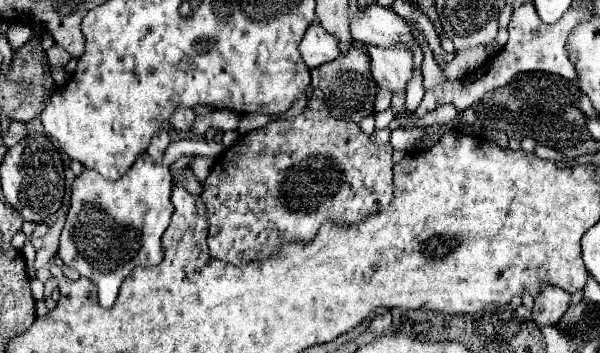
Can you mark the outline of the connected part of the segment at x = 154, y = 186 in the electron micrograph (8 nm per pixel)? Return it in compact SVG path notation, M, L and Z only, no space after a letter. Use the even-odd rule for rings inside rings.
M186 138L186 140L172 142L164 152L162 162L150 160L150 156L144 152L142 156L138 156L136 164L118 180L106 180L96 170L88 170L88 168L74 180L74 184L72 184L72 204L70 204L66 224L64 224L64 230L62 230L62 236L60 236L58 256L62 258L62 262L66 266L72 266L74 270L80 272L80 276L90 278L98 286L100 304L104 308L110 308L114 304L124 278L136 266L156 266L164 256L162 236L164 236L166 228L170 226L170 220L172 220L172 214L174 214L174 206L170 202L170 194L172 194L170 164L180 156L212 156L214 158L222 150L224 150L224 146L216 144L212 140Z

